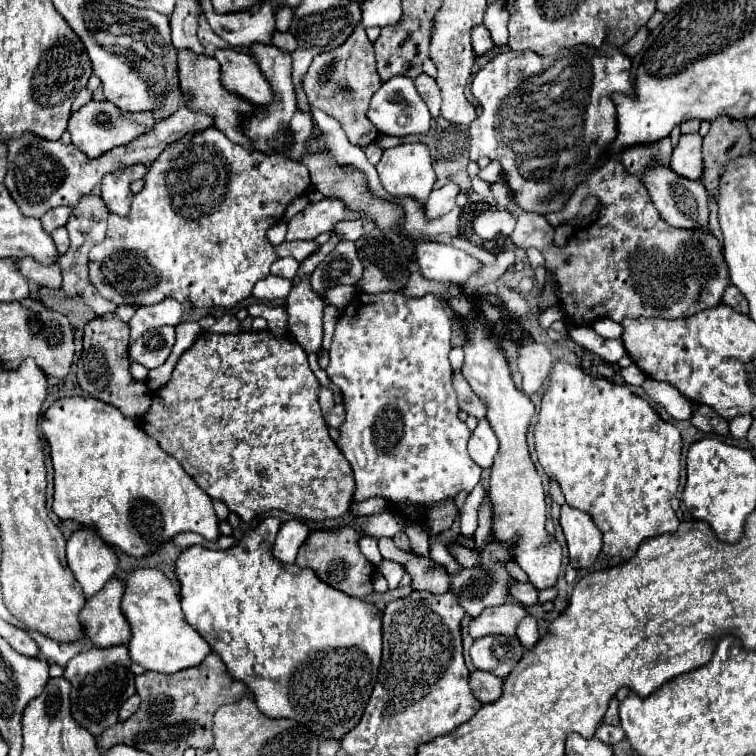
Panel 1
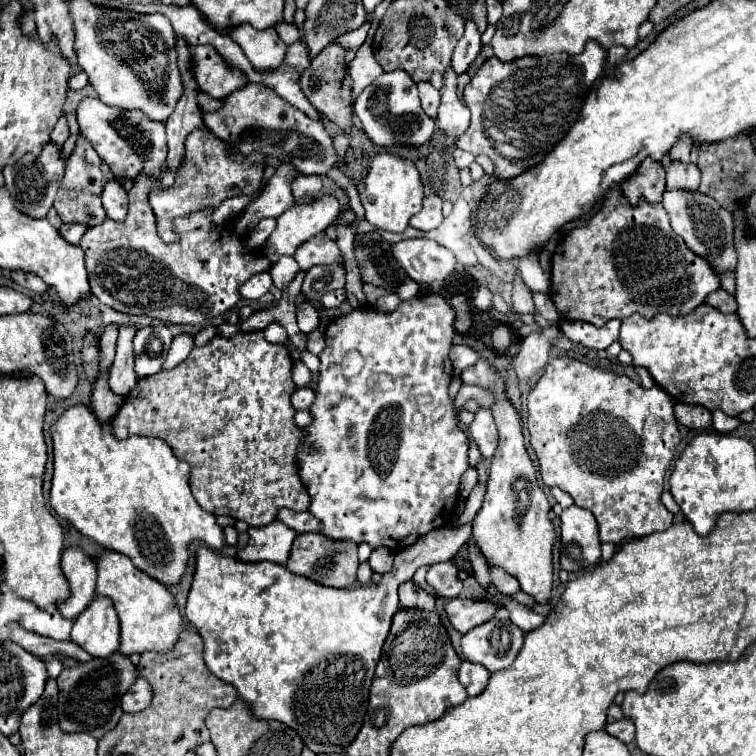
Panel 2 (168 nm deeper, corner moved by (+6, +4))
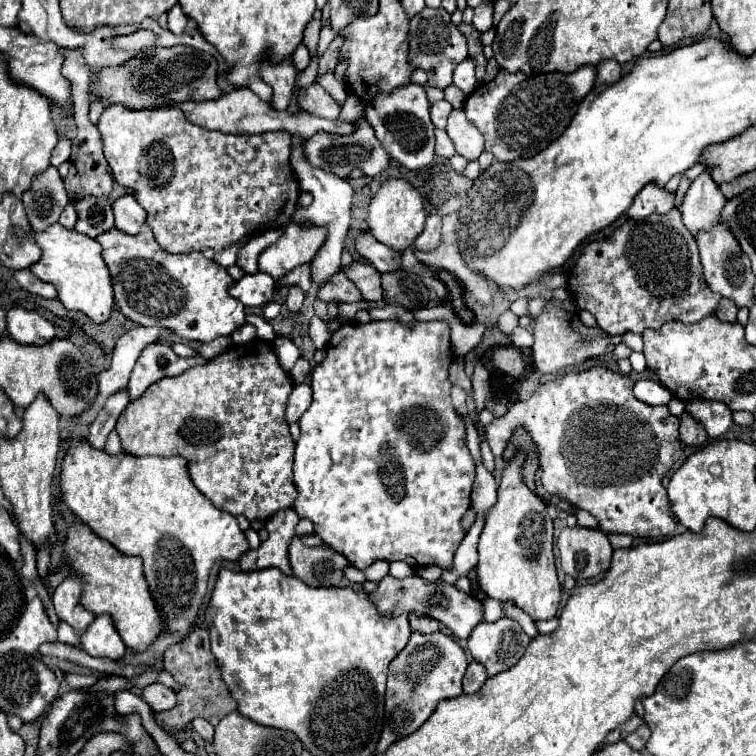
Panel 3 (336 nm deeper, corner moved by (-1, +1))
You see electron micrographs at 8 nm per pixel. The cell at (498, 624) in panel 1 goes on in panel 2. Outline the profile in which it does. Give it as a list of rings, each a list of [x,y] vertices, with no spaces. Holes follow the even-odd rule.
[[[452,598],[444,604],[446,616],[450,620],[450,624],[460,632],[466,634],[468,630],[472,630],[474,626],[480,626],[482,622],[488,622],[494,618],[496,606],[490,602],[474,602],[470,598]]]

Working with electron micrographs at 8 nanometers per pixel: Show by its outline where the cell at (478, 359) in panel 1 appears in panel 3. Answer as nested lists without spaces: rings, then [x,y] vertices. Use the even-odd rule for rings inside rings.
[[[517,449],[507,467],[503,469],[497,503],[485,519],[483,533],[479,537],[477,575],[479,587],[497,601],[511,599],[533,621],[553,619],[561,601],[561,585],[553,559],[553,521],[545,511],[545,501],[533,493],[523,481],[527,453]]]

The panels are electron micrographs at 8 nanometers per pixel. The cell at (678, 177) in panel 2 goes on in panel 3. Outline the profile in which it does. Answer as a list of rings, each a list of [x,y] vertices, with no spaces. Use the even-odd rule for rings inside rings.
[[[705,171],[691,181],[677,209],[683,215],[685,227],[691,233],[695,233],[699,229],[709,229],[717,221],[723,205],[725,205],[725,197],[717,189],[713,177]]]

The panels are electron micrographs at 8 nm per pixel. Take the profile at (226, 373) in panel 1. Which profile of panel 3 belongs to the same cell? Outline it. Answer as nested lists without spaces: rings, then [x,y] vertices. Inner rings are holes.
[[[257,341],[251,349],[245,349],[245,347],[235,347],[231,351],[223,351],[221,355],[217,355],[215,359],[207,361],[205,365],[195,365],[187,371],[183,371],[181,375],[177,377],[165,377],[165,379],[159,379],[157,383],[153,383],[149,389],[145,389],[145,393],[137,399],[137,401],[131,401],[125,411],[121,413],[121,419],[117,419],[117,425],[115,425],[115,431],[119,433],[121,437],[121,445],[123,445],[123,451],[125,453],[131,453],[131,455],[179,455],[183,459],[187,459],[189,463],[189,477],[191,481],[195,483],[195,487],[221,511],[227,511],[231,515],[243,515],[247,517],[249,521],[253,519],[261,519],[261,521],[267,521],[269,517],[273,517],[275,513],[281,513],[285,509],[291,509],[293,507],[293,501],[297,497],[297,487],[295,487],[295,481],[293,481],[293,451],[295,451],[295,441],[291,439],[291,433],[289,433],[289,423],[285,421],[285,403],[287,403],[287,397],[293,389],[293,381],[289,379],[287,371],[279,365],[279,359],[277,355],[273,353],[273,347],[267,343],[267,341]]]

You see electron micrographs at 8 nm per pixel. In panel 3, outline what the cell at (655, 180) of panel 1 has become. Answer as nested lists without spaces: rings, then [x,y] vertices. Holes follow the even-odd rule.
[[[723,219],[713,225],[713,229],[695,233],[695,241],[699,247],[699,257],[703,265],[703,275],[711,291],[735,301],[737,307],[751,307],[753,303],[753,285],[755,285],[755,275],[751,271],[751,261],[749,257],[741,251],[737,239],[733,237],[733,231],[725,225]]]

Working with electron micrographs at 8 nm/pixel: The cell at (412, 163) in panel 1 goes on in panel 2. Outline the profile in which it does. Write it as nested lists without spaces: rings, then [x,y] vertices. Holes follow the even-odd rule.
[[[388,152],[376,154],[370,162],[370,170],[366,174],[366,186],[364,192],[360,194],[360,202],[366,208],[366,220],[388,232],[404,232],[408,228],[408,220],[418,214],[422,208],[422,198],[424,198],[424,188],[420,174],[416,166],[410,160],[392,156]]]

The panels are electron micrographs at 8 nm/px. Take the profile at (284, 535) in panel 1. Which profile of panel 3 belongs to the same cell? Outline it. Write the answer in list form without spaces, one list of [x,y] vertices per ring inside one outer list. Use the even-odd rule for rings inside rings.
[[[293,509],[277,513],[277,517],[271,517],[265,525],[269,531],[267,541],[263,541],[257,549],[249,549],[241,557],[241,569],[243,571],[257,571],[257,569],[267,569],[267,567],[277,567],[285,575],[291,575],[291,565],[289,565],[289,545],[291,539],[295,537],[295,525],[299,517]]]

